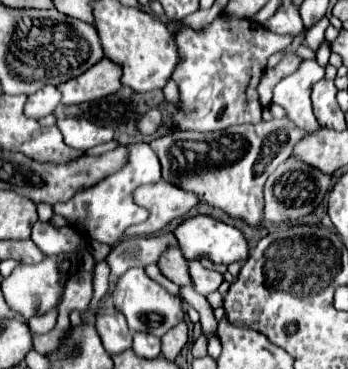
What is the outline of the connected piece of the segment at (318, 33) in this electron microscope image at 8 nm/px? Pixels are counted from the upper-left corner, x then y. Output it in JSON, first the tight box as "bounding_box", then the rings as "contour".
{"bounding_box":[302,17,330,52],"contour":[[[322,17],[318,23],[314,23],[314,25],[306,31],[306,37],[304,37],[302,45],[316,52],[325,40],[324,31],[326,31],[328,25],[330,25],[330,23],[328,23],[328,17]]]}

